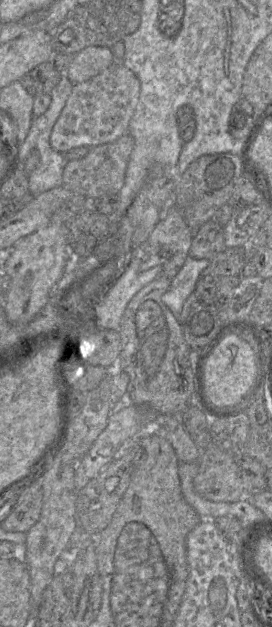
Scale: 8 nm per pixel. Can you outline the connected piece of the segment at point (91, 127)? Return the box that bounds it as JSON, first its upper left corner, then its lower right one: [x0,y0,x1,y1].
[51,61,140,153]

